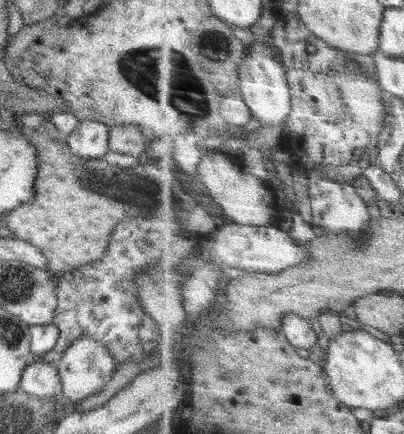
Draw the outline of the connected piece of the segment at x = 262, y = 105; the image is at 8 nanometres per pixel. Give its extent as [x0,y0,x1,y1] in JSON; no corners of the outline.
[240,40,293,126]

